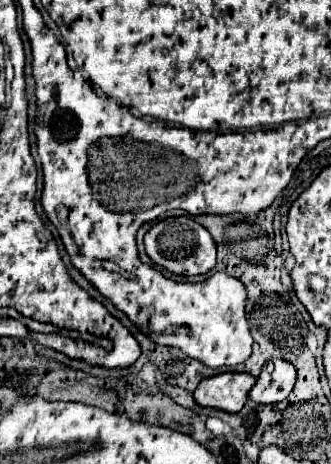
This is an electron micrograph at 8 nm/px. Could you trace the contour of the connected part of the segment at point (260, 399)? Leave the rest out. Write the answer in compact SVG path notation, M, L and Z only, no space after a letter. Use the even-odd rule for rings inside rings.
M272 358L262 368L256 384L250 388L248 398L256 404L278 404L282 402L296 384L296 370L290 362Z

